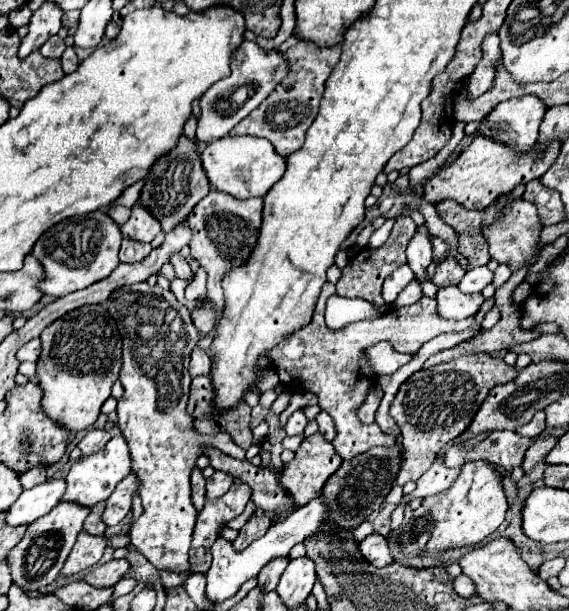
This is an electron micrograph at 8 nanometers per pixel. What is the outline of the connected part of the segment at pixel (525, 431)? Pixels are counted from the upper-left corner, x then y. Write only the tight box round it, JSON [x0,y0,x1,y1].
[516,410,546,438]

